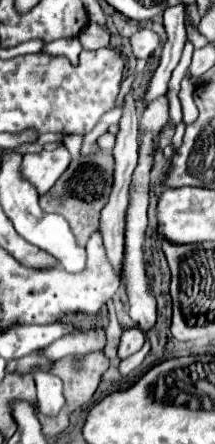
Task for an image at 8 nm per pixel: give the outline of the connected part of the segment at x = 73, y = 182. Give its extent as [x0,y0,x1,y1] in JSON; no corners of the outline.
[39,152,115,246]

